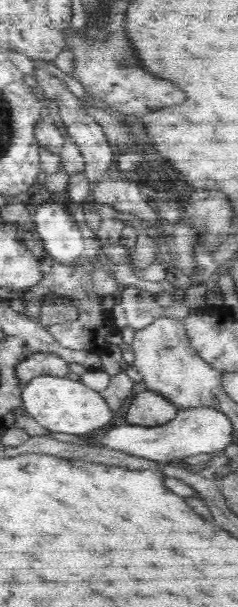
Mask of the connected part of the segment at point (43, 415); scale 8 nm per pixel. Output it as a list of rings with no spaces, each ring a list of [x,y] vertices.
[[[40,376],[25,383],[22,392],[24,408],[40,425],[52,432],[74,434],[75,436],[100,431],[110,427],[114,410],[97,389],[92,389],[81,380],[58,376]]]

